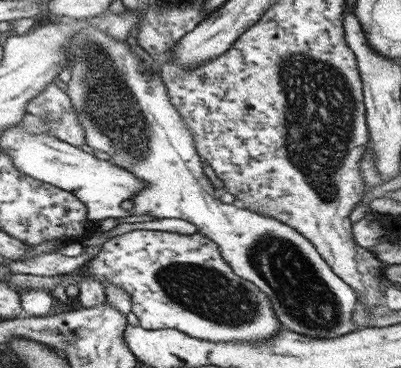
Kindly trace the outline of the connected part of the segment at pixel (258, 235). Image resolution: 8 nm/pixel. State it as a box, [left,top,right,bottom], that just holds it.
[65,25,359,339]

